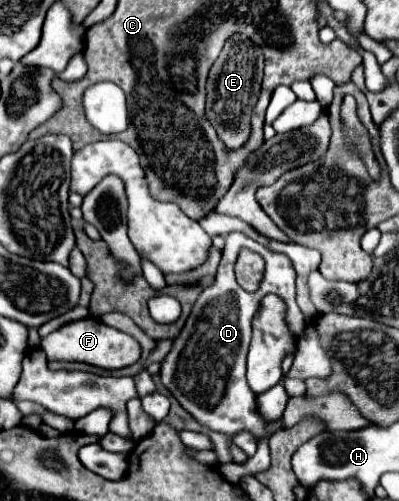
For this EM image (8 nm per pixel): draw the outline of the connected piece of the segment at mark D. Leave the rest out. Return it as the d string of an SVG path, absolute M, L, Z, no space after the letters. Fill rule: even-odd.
M231 232L227 236L227 244L223 248L223 258L217 270L217 280L209 290L203 290L199 298L193 304L193 310L181 330L181 334L173 340L171 352L161 362L161 382L169 388L169 392L179 400L179 404L203 426L223 432L227 436L235 436L241 430L251 432L257 440L271 436L273 432L283 428L281 420L267 422L259 410L257 410L257 394L249 390L247 378L245 378L245 360L247 350L251 342L251 318L255 316L259 302L265 294L279 294L287 302L287 320L295 336L303 332L305 316L297 306L295 300L295 268L291 260L285 254L271 252L267 246L251 240L249 236L241 232ZM247 246L253 252L261 254L267 260L265 276L255 292L245 292L239 288L233 272L233 264L237 260L239 250ZM221 388L221 396L217 396L217 390Z

